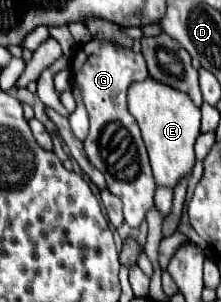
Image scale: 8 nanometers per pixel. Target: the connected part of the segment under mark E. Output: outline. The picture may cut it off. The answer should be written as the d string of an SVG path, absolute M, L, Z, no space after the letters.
M153 78L137 82L129 88L129 112L137 120L143 142L149 152L153 178L157 186L175 188L179 180L187 178L195 166L195 140L201 134L199 108L189 100L185 92L173 90Z

